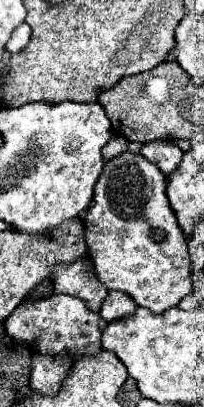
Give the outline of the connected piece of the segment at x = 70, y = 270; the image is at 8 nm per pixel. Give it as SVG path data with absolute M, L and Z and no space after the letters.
M83 254L69 264L55 264L49 278L55 286L55 294L77 296L87 304L91 312L99 312L103 300L109 294L109 290L105 290L105 284L97 280L89 254Z

